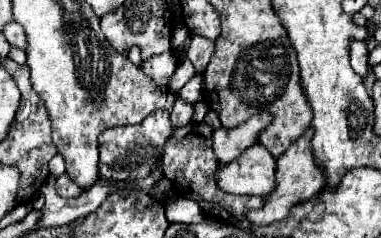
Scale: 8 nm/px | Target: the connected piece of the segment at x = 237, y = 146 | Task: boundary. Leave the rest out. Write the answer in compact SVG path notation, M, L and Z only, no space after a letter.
M258 112L248 122L238 128L218 128L214 132L214 154L222 164L230 164L236 160L246 148L258 142L262 130L266 130L272 122L270 112Z

